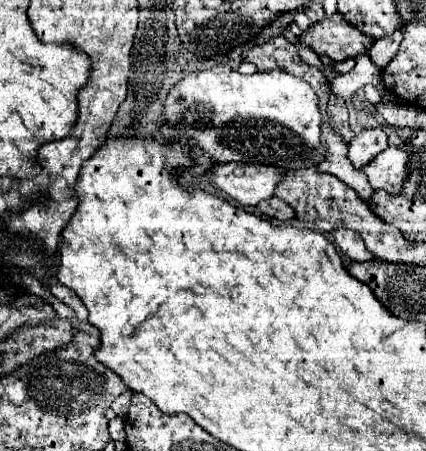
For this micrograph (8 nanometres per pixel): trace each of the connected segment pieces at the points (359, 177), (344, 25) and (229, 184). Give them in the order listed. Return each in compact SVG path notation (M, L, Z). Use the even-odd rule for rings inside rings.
M325 112L325 128L321 128L321 130L323 130L321 142L325 144L325 148L329 148L329 156L327 156L325 162L319 164L317 170L337 176L341 182L345 182L351 188L355 188L355 192L367 202L369 196L373 194L373 188L369 186L369 180L367 180L365 172L363 170L357 170L357 168L353 168L353 164L349 164L347 146L343 144L341 136L337 136L335 130L331 128L327 112Z
M339 12L323 22L311 24L311 28L301 36L303 46L311 48L315 54L327 54L337 62L369 54L373 42L371 36L357 30Z
M217 164L209 176L215 188L221 188L243 206L257 206L261 200L273 198L283 178L281 168L263 164Z

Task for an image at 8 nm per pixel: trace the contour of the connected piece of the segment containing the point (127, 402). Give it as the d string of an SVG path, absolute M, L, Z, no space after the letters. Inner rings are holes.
M128 389L113 401L111 408L117 416L125 417L127 415L129 407L131 405L132 394L133 392Z

